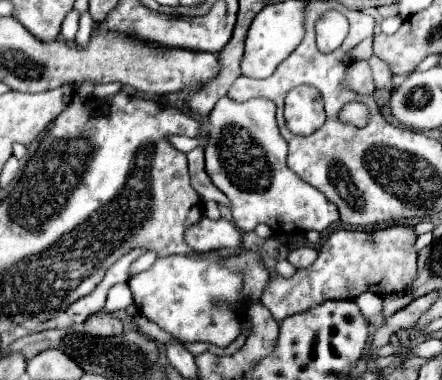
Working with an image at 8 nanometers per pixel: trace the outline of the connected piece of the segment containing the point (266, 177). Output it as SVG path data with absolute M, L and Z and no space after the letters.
M224 96L224 100L218 100L216 102L216 108L210 112L210 132L208 132L208 146L206 146L206 172L208 176L212 178L214 186L216 188L222 188L222 192L230 198L230 204L232 204L232 216L234 216L234 222L240 230L254 230L260 222L266 222L274 234L298 234L298 232L308 232L308 230L316 230L316 232L322 232L324 228L328 228L332 222L336 222L340 218L338 214L338 208L336 204L332 204L330 200L326 200L326 196L318 190L314 190L310 184L302 182L300 178L296 178L296 174L286 166L286 142L284 138L280 136L278 132L278 124L276 124L276 116L274 116L274 104L270 100L248 100L244 104L236 104L234 100L230 100L228 96Z

